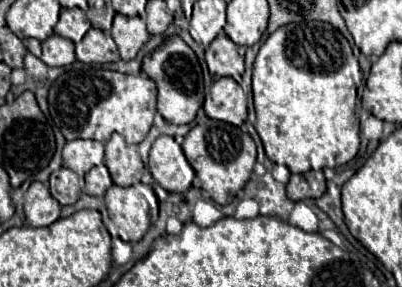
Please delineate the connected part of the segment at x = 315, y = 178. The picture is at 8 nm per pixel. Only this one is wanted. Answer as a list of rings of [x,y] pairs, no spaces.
[[[308,171],[304,174],[293,174],[291,180],[287,182],[287,196],[293,202],[307,200],[307,198],[317,199],[326,190],[326,179],[323,171]]]

